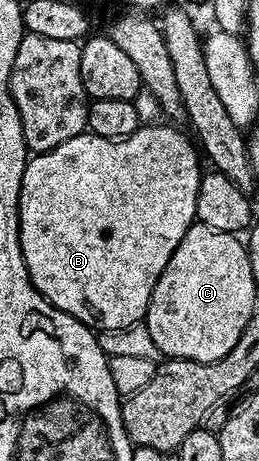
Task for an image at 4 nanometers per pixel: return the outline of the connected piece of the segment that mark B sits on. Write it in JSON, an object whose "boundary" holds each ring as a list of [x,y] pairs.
{"boundary":[[[142,125],[125,139],[108,139],[88,133],[76,135],[71,137],[71,141],[63,141],[63,145],[55,145],[55,149],[34,154],[26,162],[25,172],[21,178],[21,196],[17,202],[17,216],[19,217],[19,241],[23,261],[27,265],[27,273],[35,289],[39,289],[39,293],[51,306],[58,307],[63,313],[75,317],[97,331],[136,327],[144,320],[147,305],[151,301],[151,293],[163,269],[167,269],[167,261],[171,261],[171,253],[179,249],[179,241],[183,241],[183,233],[187,233],[187,229],[197,218],[197,198],[203,174],[202,156],[194,140],[188,134],[185,136],[177,128],[180,126],[157,126],[161,125]]]}

